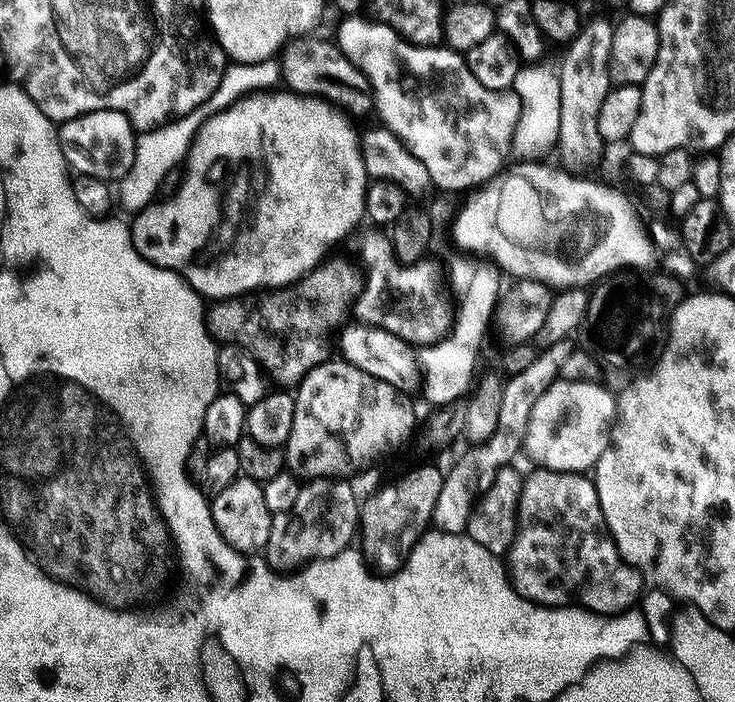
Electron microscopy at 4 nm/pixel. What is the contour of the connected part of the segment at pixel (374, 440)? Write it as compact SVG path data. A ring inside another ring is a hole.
M330 358L324 364L314 366L314 370L310 370L300 381L294 392L296 405L294 406L294 426L290 426L290 438L286 445L286 468L287 471L295 474L297 477L305 478L344 478L351 468L368 468L375 462L379 456L387 454L391 448L396 448L408 435L412 432L412 427L416 424L416 416L412 413L412 408L407 404L405 397L394 386L390 386L386 382L382 382L378 378L374 378L369 372L358 370L353 364L349 364L343 358Z

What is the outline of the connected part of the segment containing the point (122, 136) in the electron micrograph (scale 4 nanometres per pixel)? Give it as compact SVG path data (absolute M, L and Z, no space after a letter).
M114 110L83 112L59 125L58 135L64 160L73 173L99 180L119 182L131 168L135 158L137 133L126 114Z

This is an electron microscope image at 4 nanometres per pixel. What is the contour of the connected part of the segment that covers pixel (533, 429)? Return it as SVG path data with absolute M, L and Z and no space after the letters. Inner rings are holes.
M559 378L553 381L538 402L534 403L529 426L526 427L523 451L528 452L533 465L555 472L581 474L595 469L598 458L609 442L616 419L618 400L611 394L600 382L570 382Z

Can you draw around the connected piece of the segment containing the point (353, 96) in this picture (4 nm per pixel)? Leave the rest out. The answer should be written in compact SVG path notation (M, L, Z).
M316 35L298 36L284 45L278 56L283 83L288 83L285 85L291 91L299 92L301 96L318 96L329 103L334 103L353 117L371 113L374 101L368 78L363 76L352 65L352 61L346 58L339 44L331 39L323 40L322 37Z

